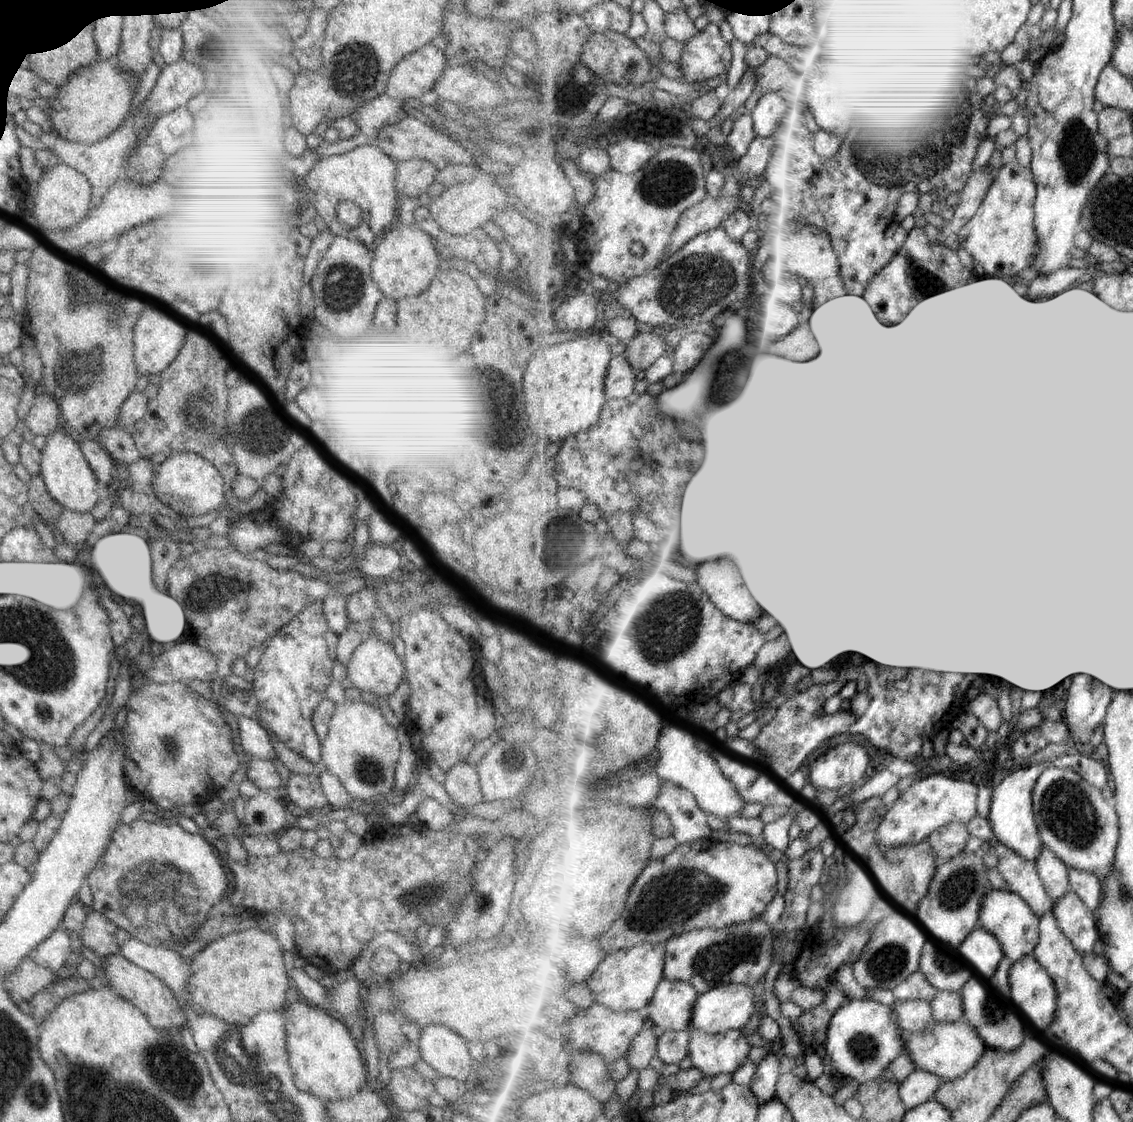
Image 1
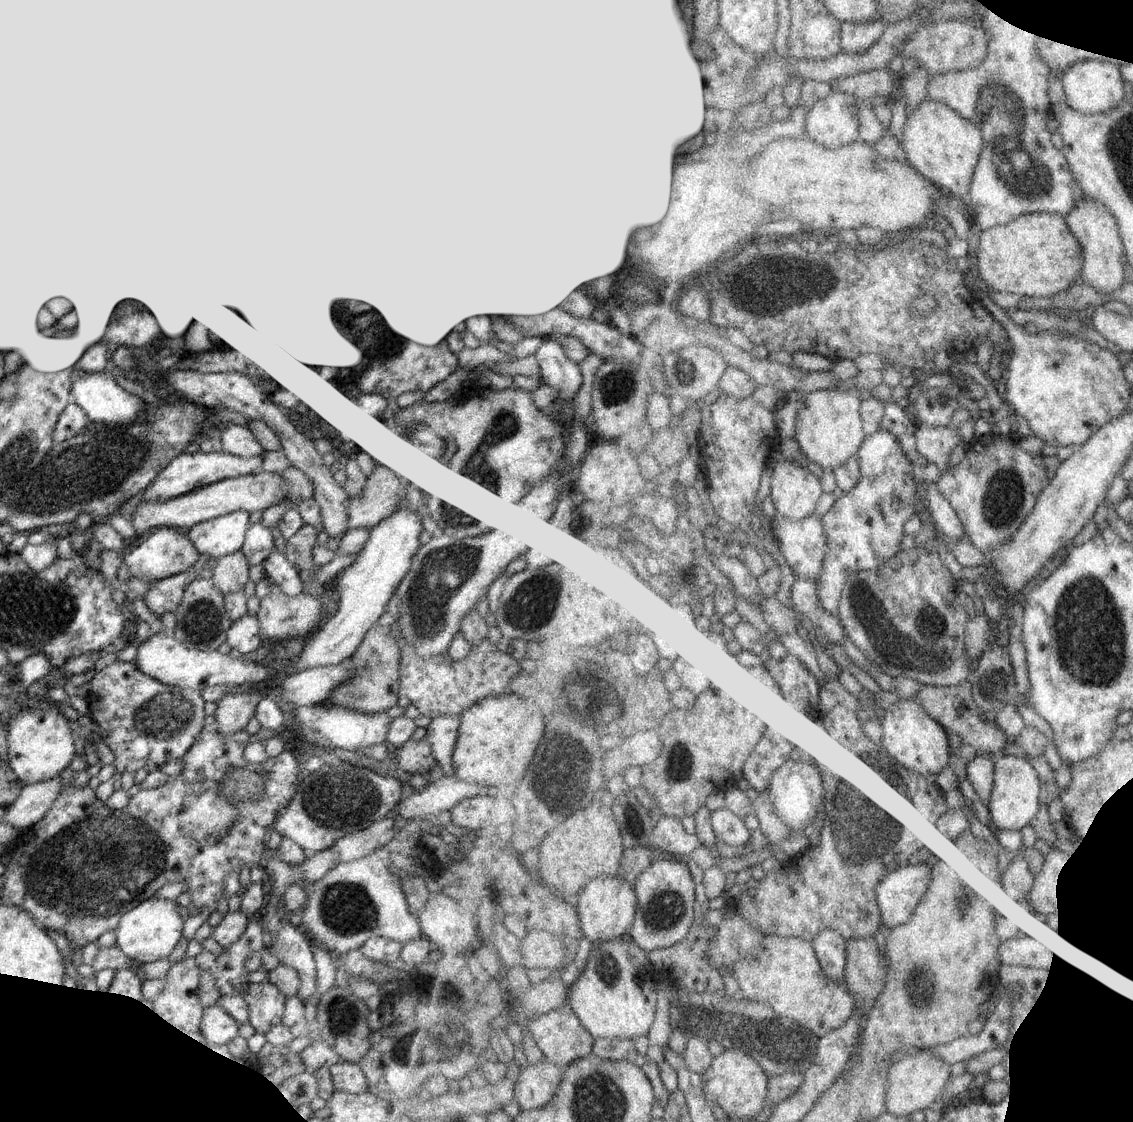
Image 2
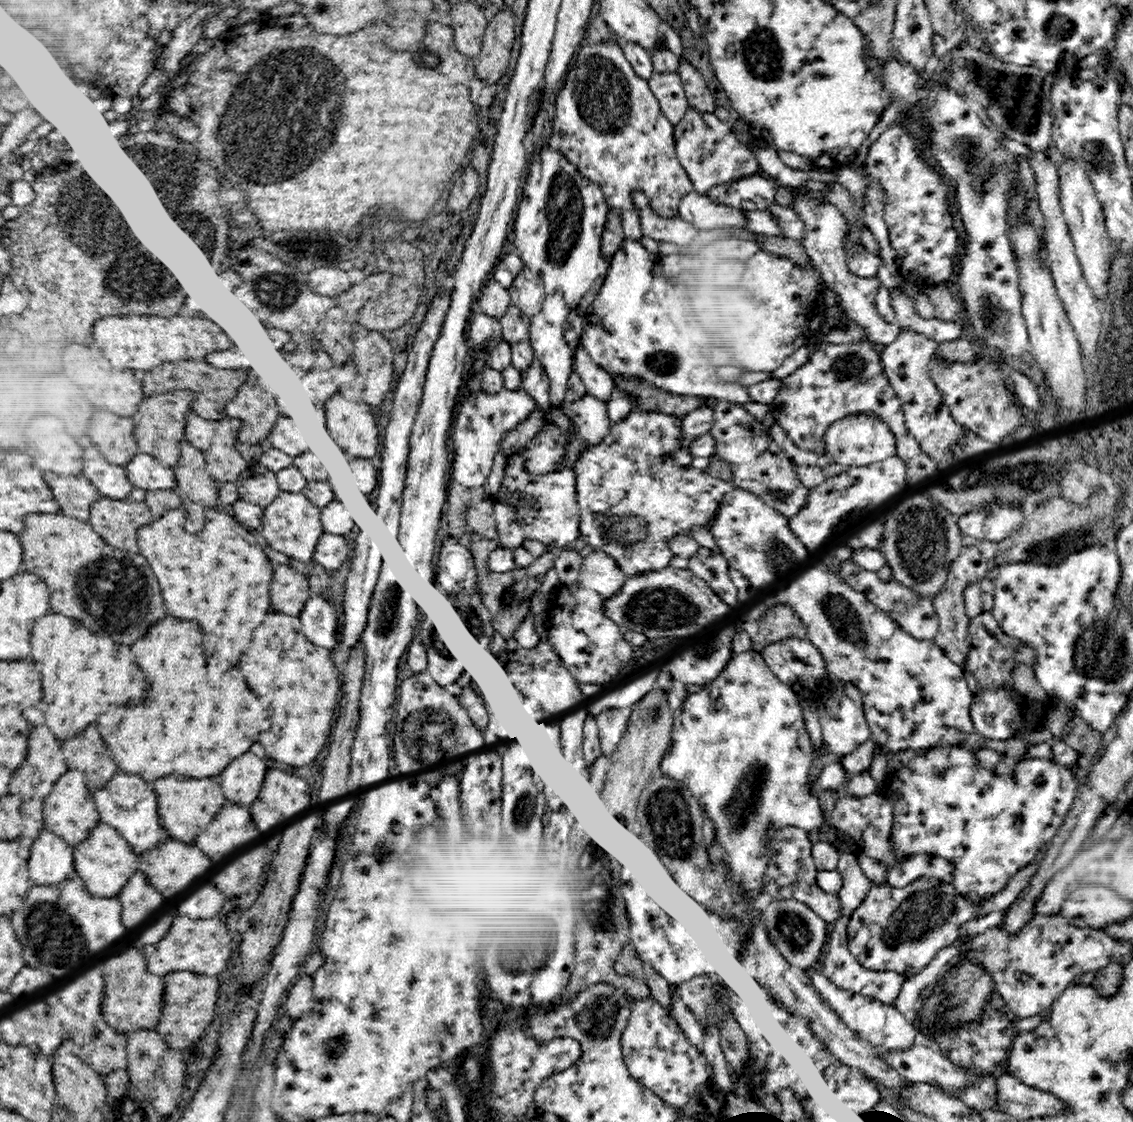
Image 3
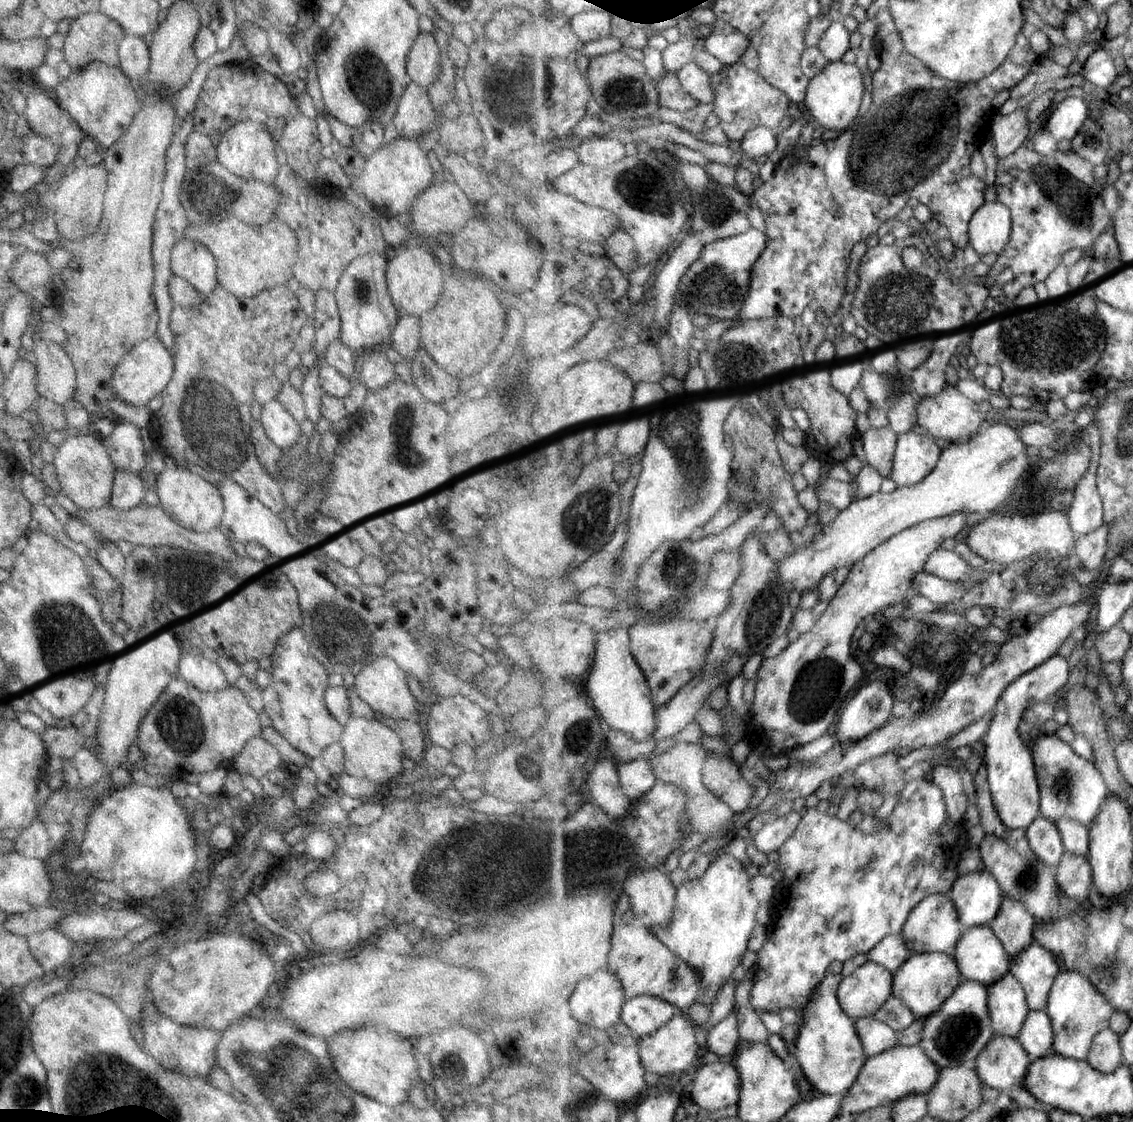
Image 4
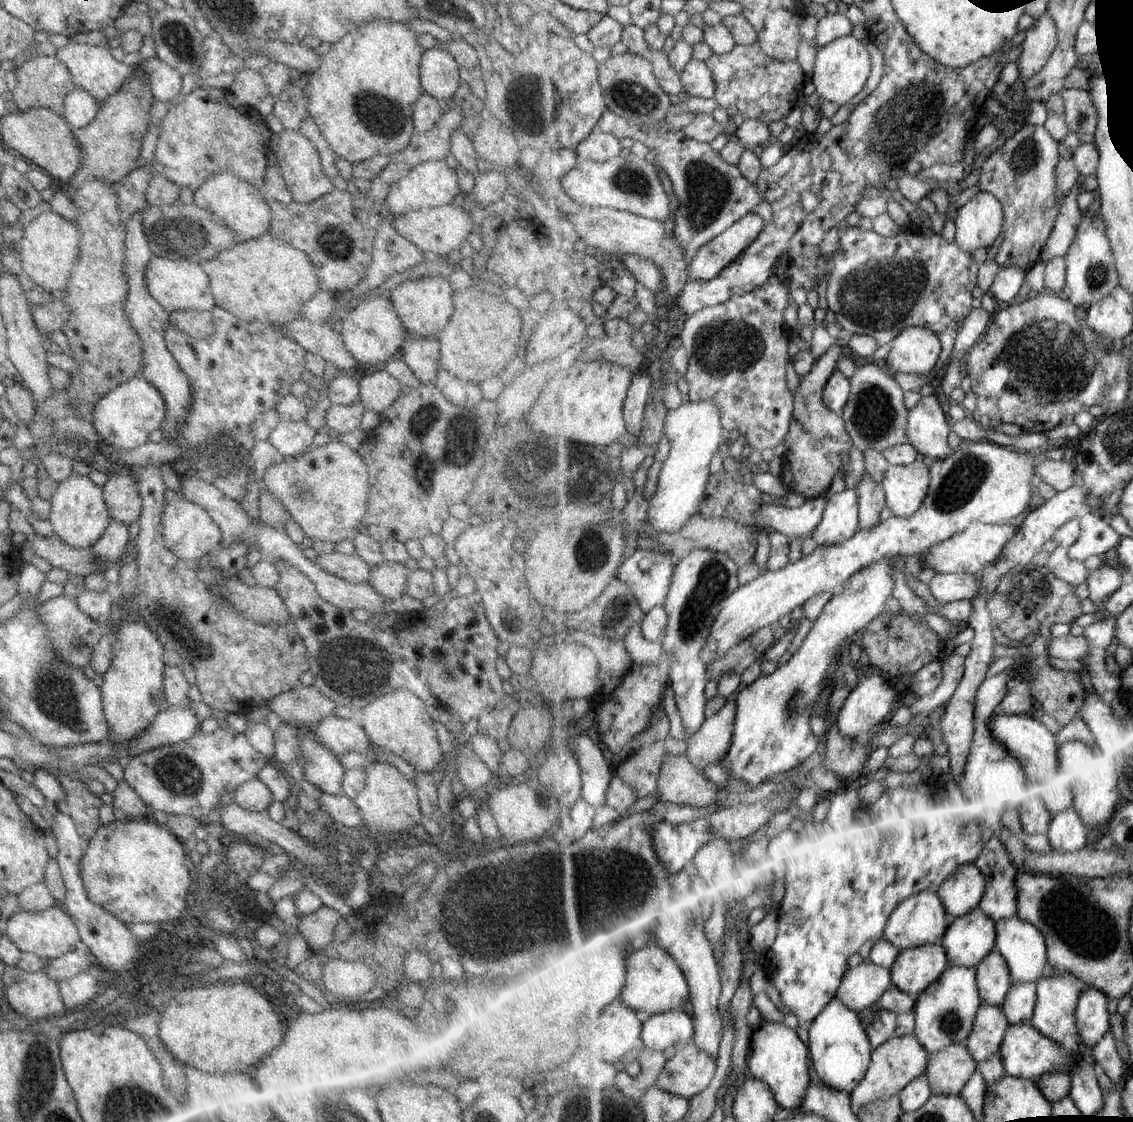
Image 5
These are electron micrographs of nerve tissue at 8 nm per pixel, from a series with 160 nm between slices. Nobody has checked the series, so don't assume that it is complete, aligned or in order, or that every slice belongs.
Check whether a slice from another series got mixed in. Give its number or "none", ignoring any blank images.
3

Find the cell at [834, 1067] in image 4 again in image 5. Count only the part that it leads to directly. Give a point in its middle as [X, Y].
[839, 1045]

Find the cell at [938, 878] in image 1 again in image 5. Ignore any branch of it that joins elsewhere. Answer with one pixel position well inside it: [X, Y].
[921, 919]

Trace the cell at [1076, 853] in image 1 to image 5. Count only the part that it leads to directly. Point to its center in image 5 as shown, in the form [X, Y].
[1037, 748]

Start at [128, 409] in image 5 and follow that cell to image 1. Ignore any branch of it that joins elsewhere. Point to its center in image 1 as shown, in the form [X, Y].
[158, 336]

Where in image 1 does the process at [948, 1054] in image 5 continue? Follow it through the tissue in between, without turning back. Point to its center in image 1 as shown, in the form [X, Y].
[974, 1098]

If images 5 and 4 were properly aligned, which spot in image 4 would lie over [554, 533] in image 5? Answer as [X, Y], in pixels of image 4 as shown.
[546, 510]

